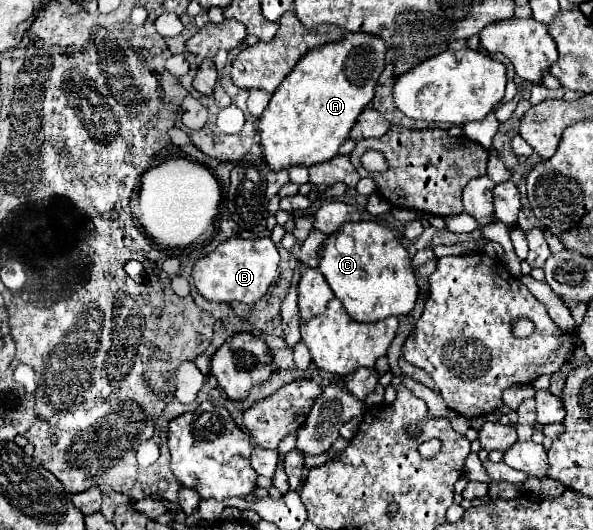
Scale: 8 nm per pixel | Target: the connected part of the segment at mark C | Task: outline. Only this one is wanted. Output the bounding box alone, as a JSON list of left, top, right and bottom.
[318,221,418,323]

